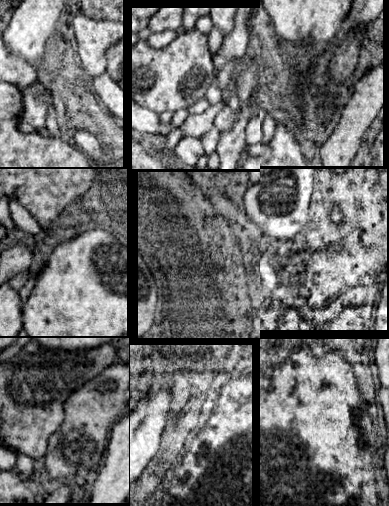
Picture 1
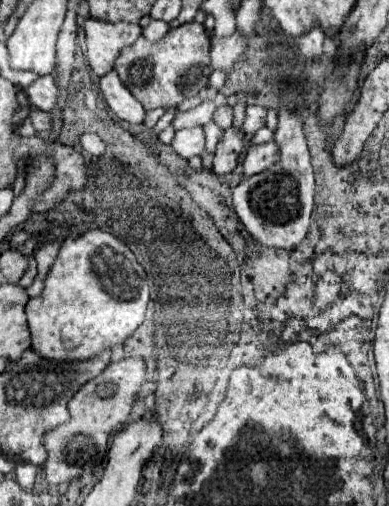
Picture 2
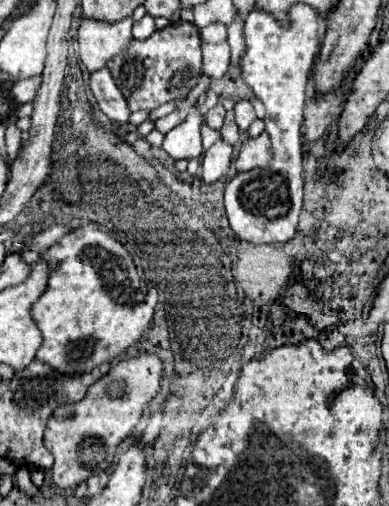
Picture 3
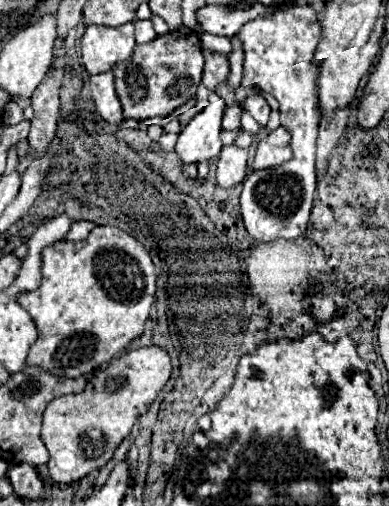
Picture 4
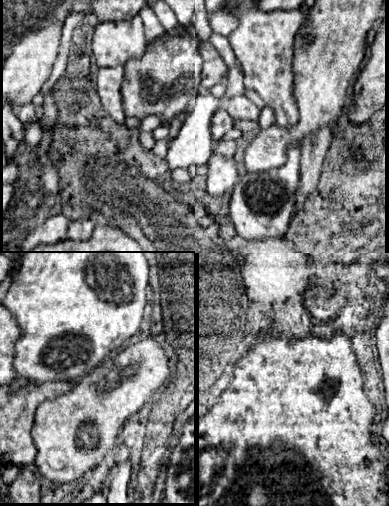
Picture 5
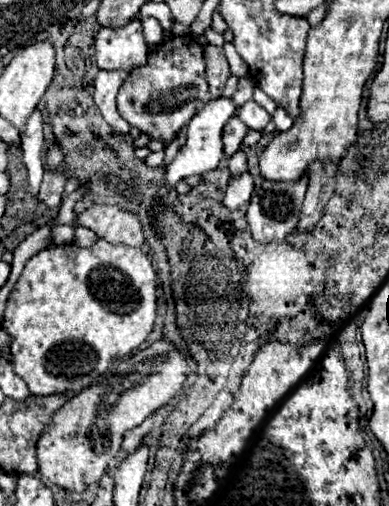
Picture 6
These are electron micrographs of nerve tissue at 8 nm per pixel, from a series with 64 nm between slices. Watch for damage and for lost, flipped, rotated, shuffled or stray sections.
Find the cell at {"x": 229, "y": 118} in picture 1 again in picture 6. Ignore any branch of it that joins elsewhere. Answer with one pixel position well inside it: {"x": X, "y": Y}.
{"x": 232, "y": 136}

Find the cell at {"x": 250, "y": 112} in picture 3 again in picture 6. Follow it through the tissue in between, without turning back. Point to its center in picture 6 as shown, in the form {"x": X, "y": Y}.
{"x": 255, "y": 117}

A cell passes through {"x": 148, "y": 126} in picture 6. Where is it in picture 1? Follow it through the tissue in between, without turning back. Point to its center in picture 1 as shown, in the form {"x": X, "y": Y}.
{"x": 172, "y": 80}

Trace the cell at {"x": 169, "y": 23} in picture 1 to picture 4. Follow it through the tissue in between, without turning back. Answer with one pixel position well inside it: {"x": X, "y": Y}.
{"x": 163, "y": 0}

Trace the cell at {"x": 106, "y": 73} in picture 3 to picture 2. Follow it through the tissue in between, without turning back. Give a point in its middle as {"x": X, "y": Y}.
{"x": 122, "y": 103}

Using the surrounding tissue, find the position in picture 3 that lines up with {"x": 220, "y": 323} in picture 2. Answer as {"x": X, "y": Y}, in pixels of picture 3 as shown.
{"x": 229, "y": 325}

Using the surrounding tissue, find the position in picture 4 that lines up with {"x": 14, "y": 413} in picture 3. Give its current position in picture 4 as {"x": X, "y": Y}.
{"x": 12, "y": 408}

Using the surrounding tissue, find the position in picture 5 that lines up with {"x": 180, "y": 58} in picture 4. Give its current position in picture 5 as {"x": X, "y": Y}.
{"x": 190, "y": 53}

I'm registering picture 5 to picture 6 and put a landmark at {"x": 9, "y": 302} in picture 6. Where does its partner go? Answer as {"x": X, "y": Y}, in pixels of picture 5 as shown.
{"x": 5, "y": 297}

